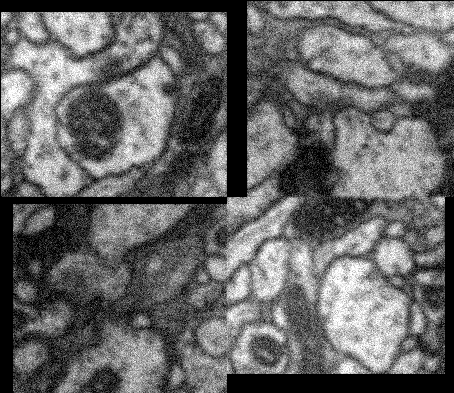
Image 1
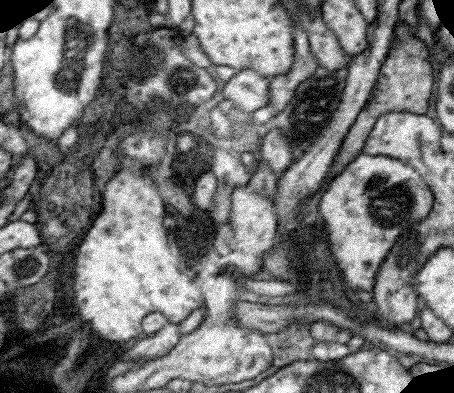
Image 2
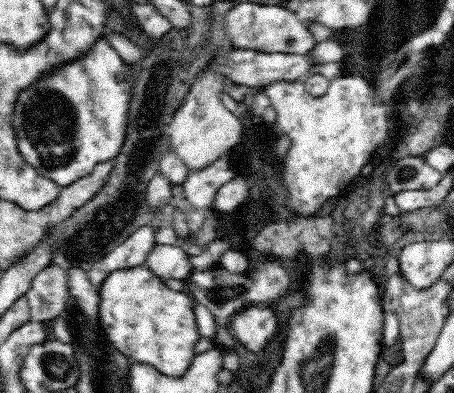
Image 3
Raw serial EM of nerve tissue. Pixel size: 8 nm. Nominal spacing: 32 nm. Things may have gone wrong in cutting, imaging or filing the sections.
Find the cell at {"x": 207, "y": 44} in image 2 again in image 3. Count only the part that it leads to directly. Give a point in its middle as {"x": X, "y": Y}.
{"x": 148, "y": 322}

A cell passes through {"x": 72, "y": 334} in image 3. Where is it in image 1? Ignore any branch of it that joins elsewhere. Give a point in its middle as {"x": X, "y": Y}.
{"x": 312, "y": 360}

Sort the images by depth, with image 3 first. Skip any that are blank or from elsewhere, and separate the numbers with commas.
3, 1, 2

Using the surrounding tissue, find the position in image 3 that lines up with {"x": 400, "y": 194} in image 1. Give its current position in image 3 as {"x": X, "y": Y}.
{"x": 347, "y": 152}

